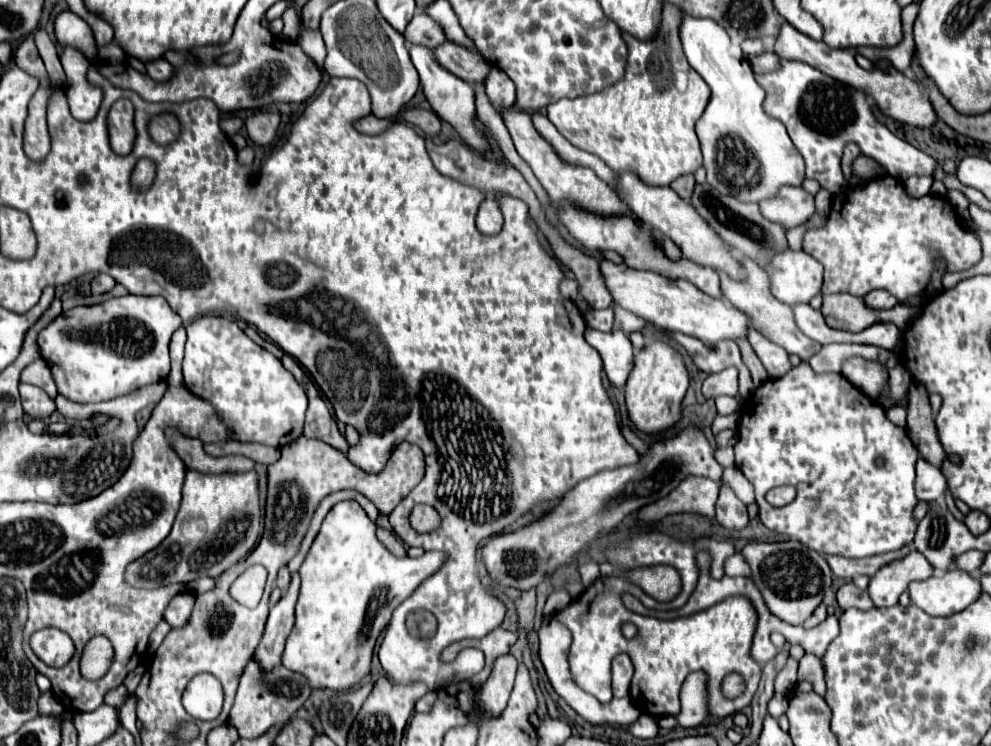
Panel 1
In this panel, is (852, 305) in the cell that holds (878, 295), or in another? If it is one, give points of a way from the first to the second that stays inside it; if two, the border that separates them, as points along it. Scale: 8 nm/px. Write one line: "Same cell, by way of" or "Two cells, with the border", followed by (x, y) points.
Two cells, with the border (864, 297), (866, 303), (874, 309), (888, 310), (900, 303)

